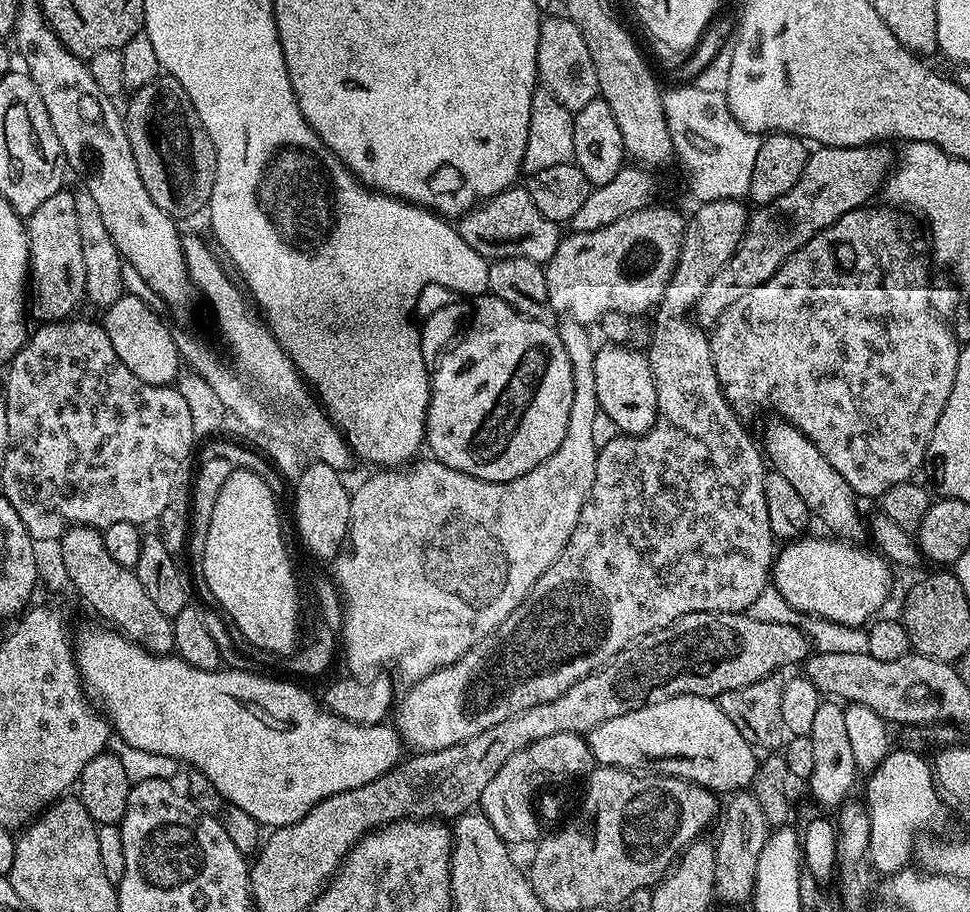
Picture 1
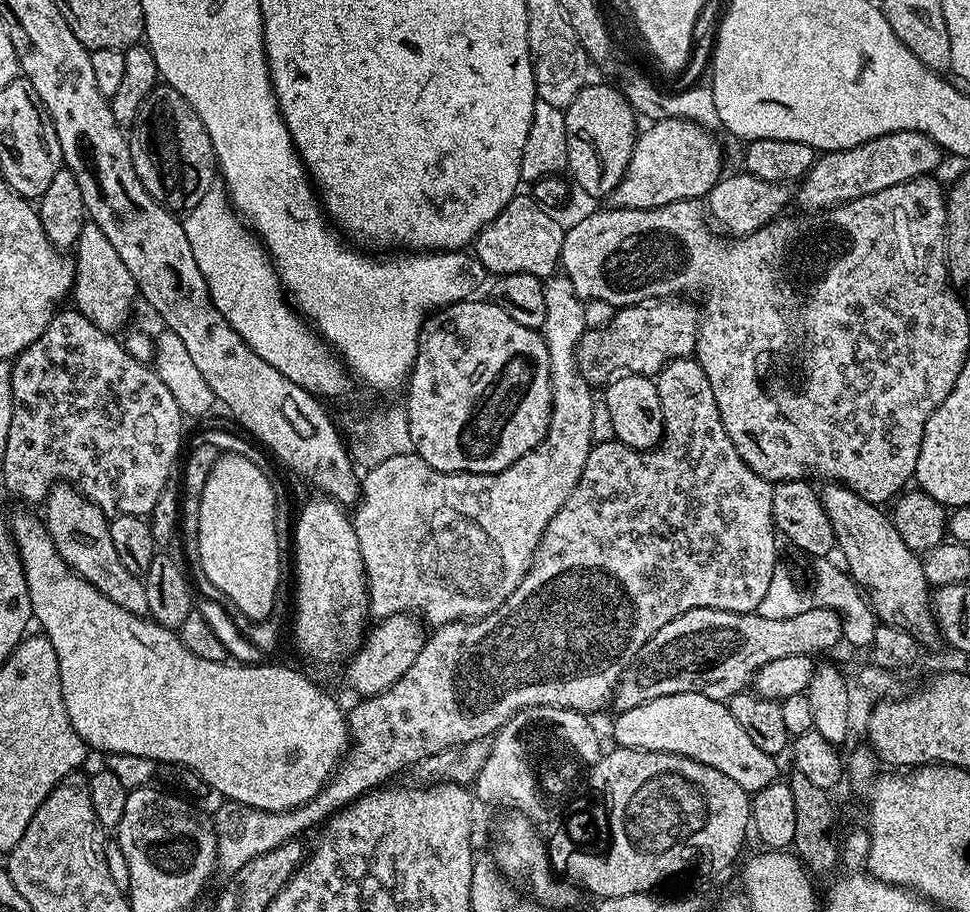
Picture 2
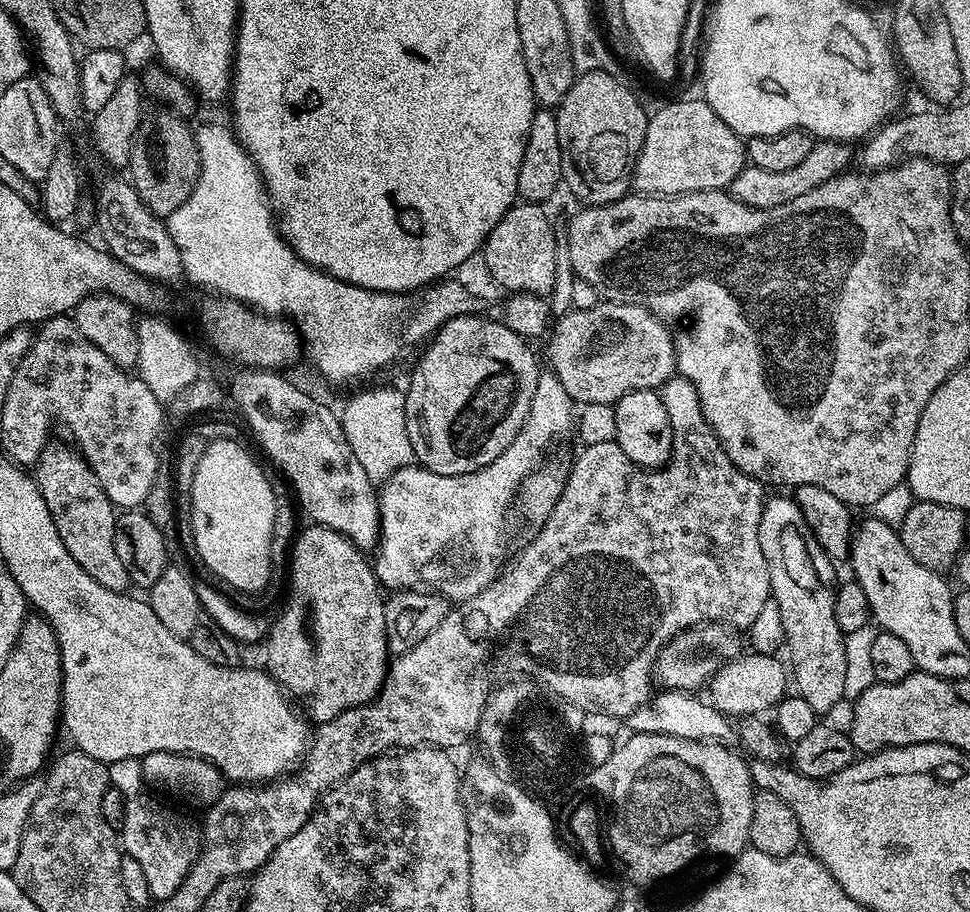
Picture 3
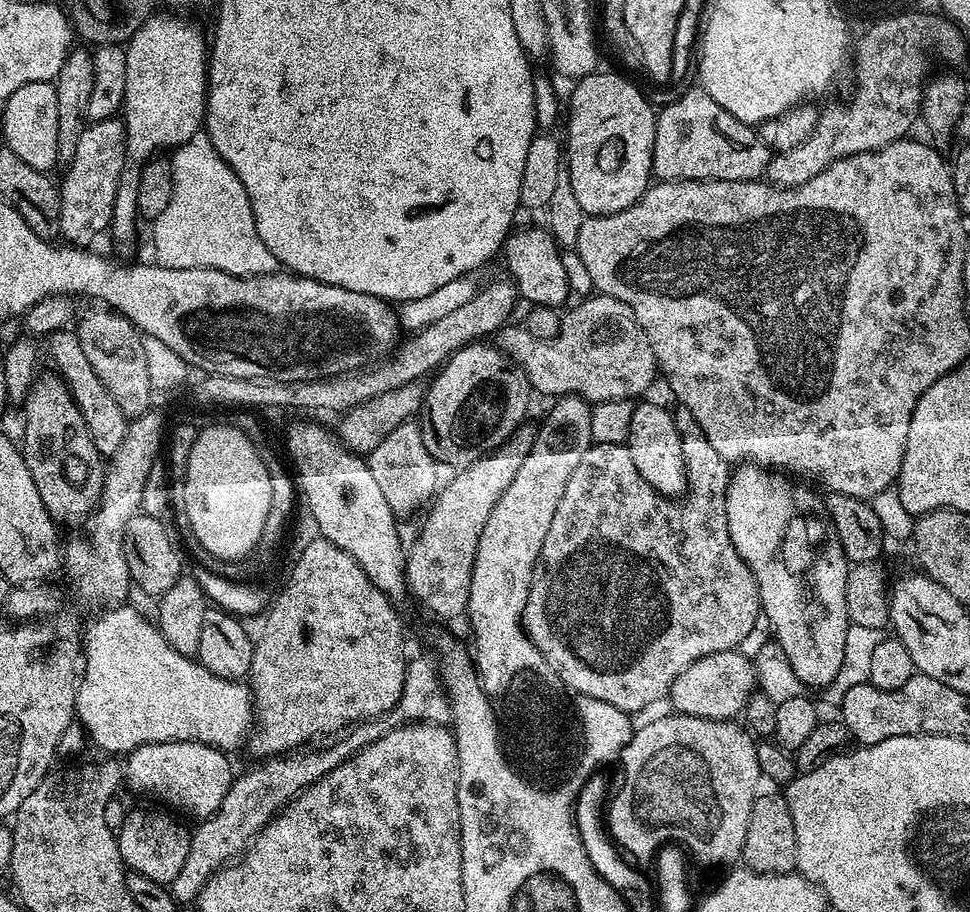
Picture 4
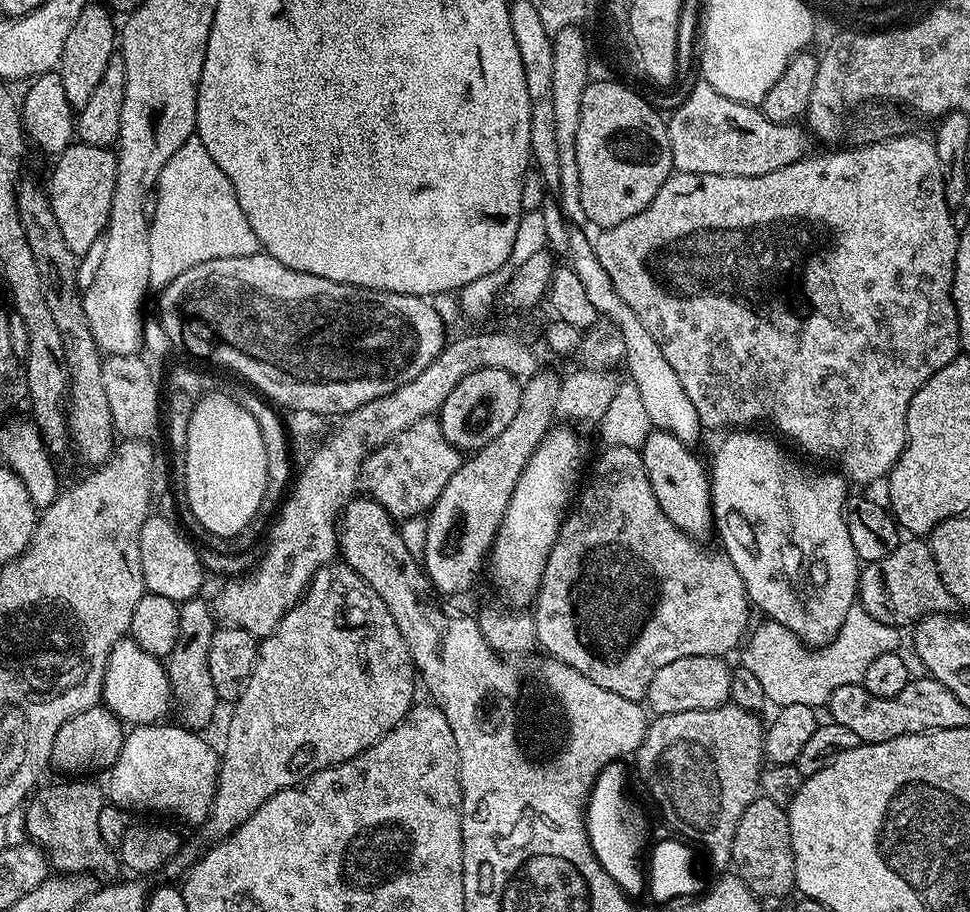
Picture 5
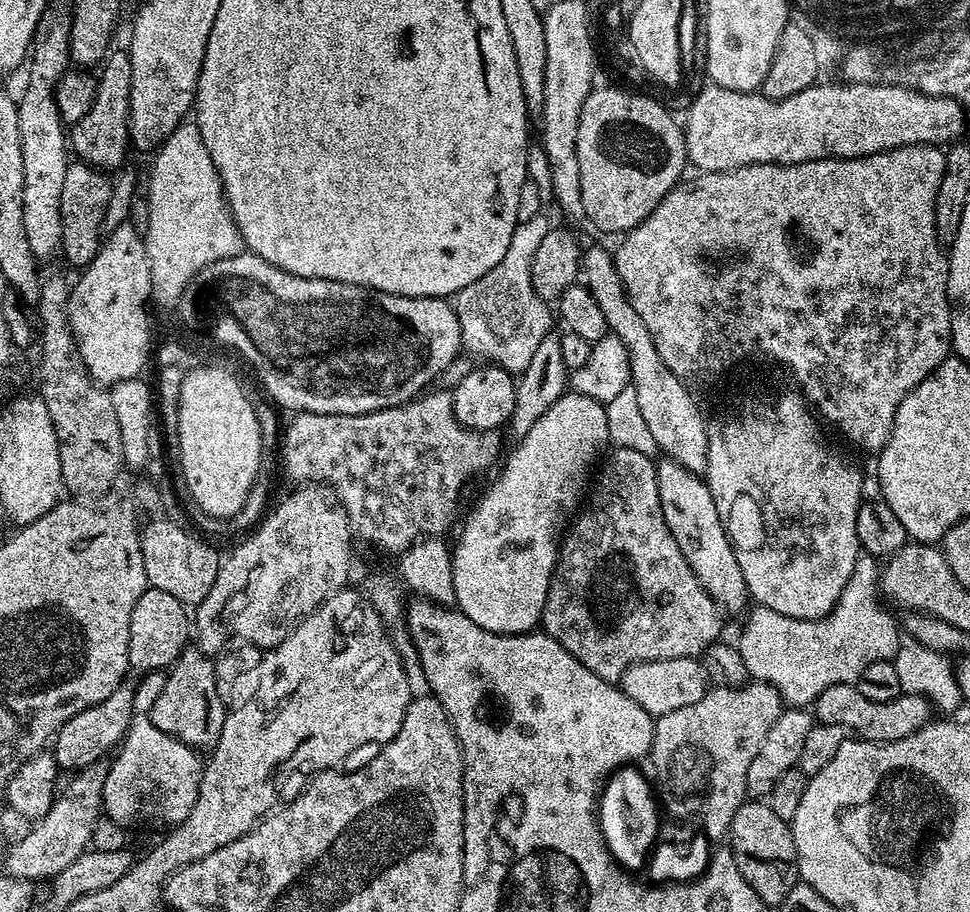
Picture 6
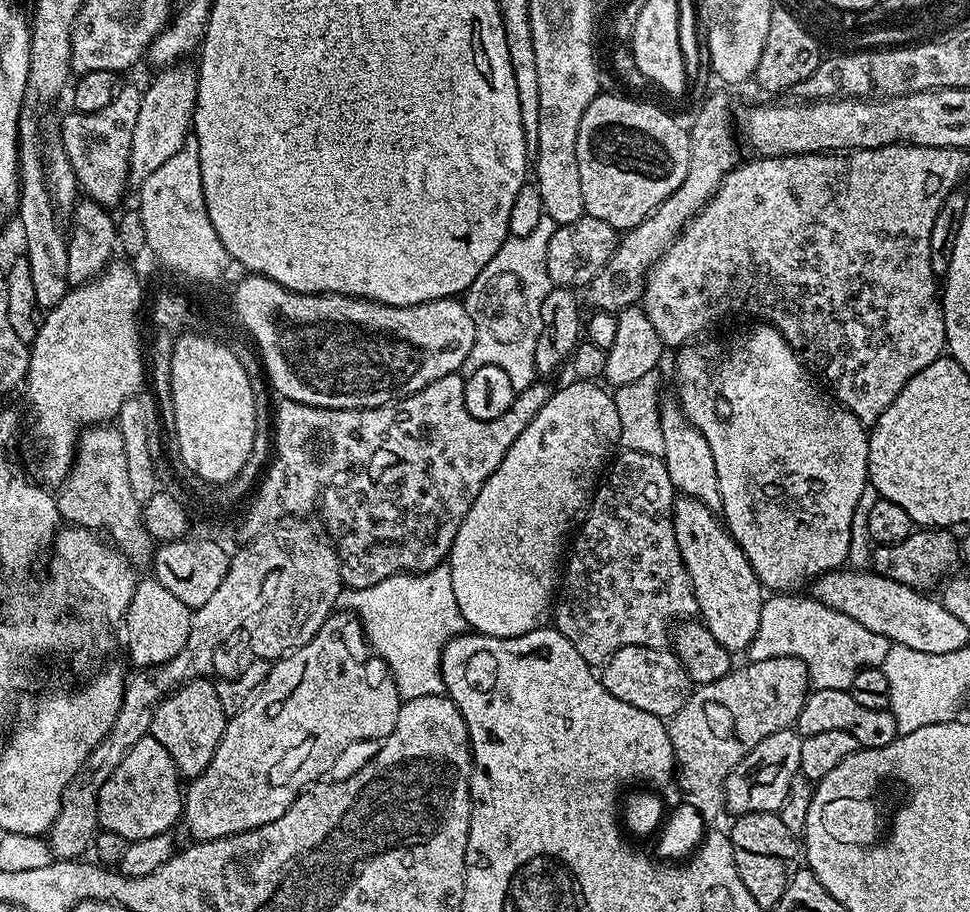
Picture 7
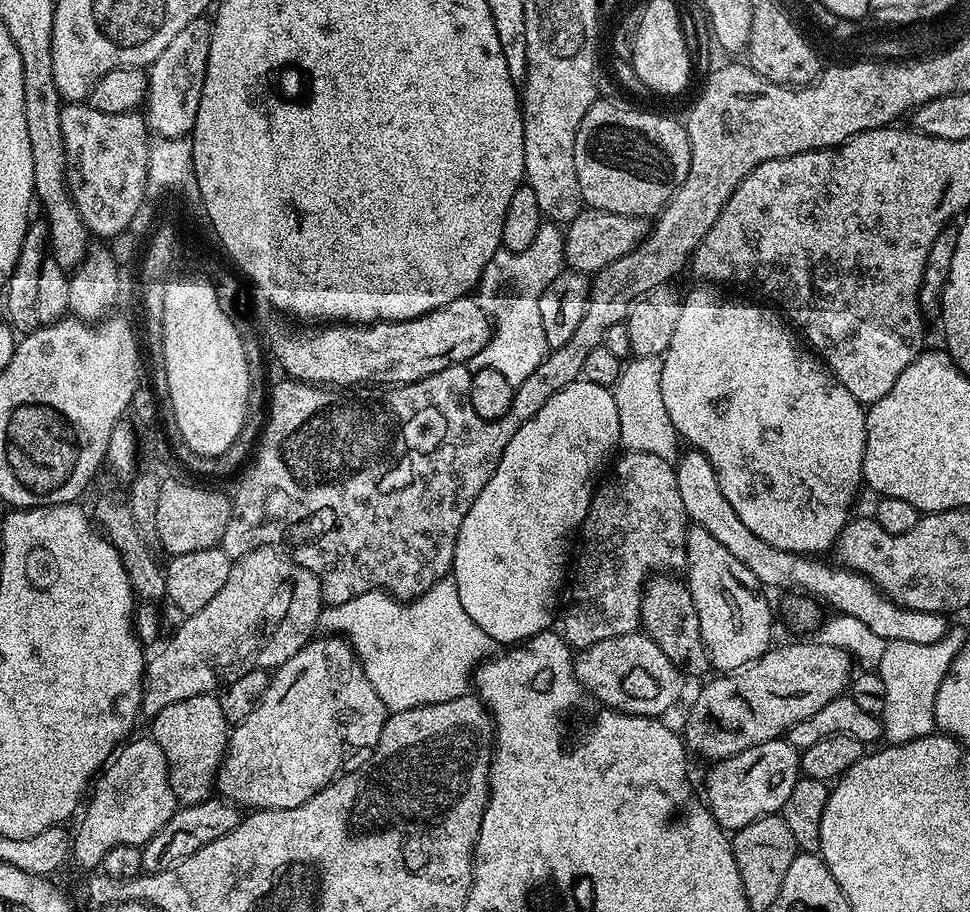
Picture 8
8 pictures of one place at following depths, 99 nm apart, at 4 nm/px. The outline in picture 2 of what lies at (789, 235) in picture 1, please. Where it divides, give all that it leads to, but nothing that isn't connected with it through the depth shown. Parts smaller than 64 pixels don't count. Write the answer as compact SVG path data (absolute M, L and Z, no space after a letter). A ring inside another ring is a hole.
M921 132L882 134L853 148L823 153L803 180L799 181L794 200L808 214L835 208L837 204L845 204L866 194L878 194L878 190L886 190L886 186L935 173L935 168L940 164L940 156L942 157L942 150ZM644 298L638 304L621 307L604 328L589 328L576 347L576 369L593 386L607 385L613 374L657 377L671 360L681 360L696 351L698 308L684 298Z

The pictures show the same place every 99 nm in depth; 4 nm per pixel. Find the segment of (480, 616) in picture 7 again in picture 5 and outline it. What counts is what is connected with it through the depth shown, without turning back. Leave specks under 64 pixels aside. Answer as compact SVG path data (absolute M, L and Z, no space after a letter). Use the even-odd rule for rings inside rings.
M553 427L534 450L526 470L522 470L518 478L518 486L514 486L514 494L510 494L510 502L486 561L487 567L492 567L493 580L500 582L518 610L527 609L524 607L527 604L529 607L540 593L540 579L546 570L546 558L550 558L550 550L558 538L560 525L581 483L580 467L588 456L588 448L583 438L570 428L573 427Z

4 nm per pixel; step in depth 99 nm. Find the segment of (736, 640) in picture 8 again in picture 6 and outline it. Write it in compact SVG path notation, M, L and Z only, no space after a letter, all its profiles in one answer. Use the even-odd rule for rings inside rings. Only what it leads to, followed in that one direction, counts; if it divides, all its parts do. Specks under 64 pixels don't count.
M667 458L657 463L656 477L662 518L666 518L666 526L670 526L670 534L674 534L678 550L682 550L682 558L686 558L700 585L710 594L710 598L714 598L721 610L725 613L743 613L750 604L746 578L742 578L742 566L738 566L736 551L732 549L732 543L722 526L722 518L718 518L707 479Z

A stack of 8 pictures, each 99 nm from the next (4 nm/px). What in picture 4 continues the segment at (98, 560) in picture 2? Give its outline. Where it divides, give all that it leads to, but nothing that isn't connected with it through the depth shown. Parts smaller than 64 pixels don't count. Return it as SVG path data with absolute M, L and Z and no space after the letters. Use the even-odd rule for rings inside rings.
M41 371L35 377L30 386L30 390L25 394L22 407L24 407L24 444L22 440L22 451L24 453L24 461L30 470L30 478L34 478L34 486L38 486L38 494L42 494L42 502L46 506L46 510L50 514L50 518L56 521L57 525L68 528L76 528L79 524L87 525L92 519L92 513L96 511L100 495L104 489L104 469L106 467L105 457L101 456L98 446L94 446L94 438L90 438L90 430L86 426L86 418L82 418L82 410L78 406L78 402L72 397L72 391L68 389L68 384L55 371Z

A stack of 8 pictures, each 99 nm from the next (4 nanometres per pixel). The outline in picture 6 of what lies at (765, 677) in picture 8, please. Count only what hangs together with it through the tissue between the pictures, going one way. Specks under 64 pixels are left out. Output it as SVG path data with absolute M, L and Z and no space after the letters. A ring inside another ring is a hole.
M749 682L743 688L709 687L704 696L694 702L694 706L682 706L682 710L655 717L656 729L652 735L650 753L651 775L654 777L655 791L663 811L667 815L669 812L676 820L697 824L700 827L697 829L709 841L720 842L716 840L725 839L738 806L745 803L749 795L746 774L750 770L750 762L754 762L754 754L762 750L762 742L766 742L770 726L778 722L785 707L786 704L774 685Z

